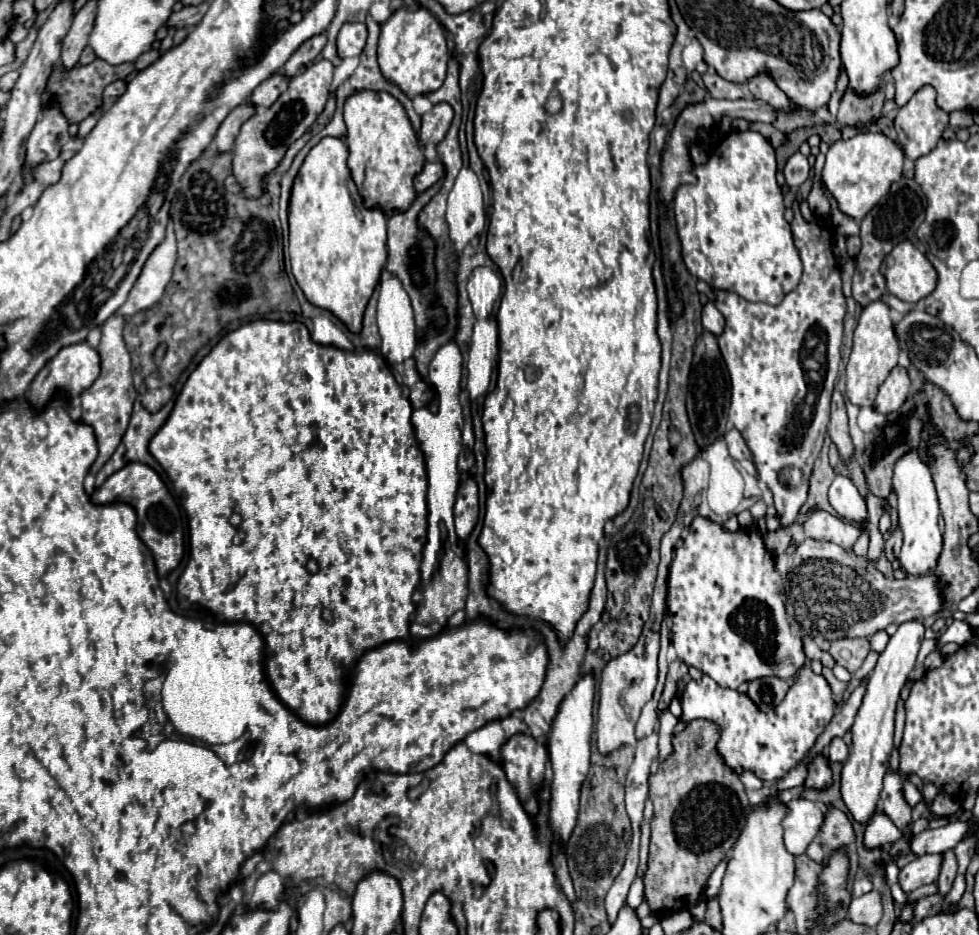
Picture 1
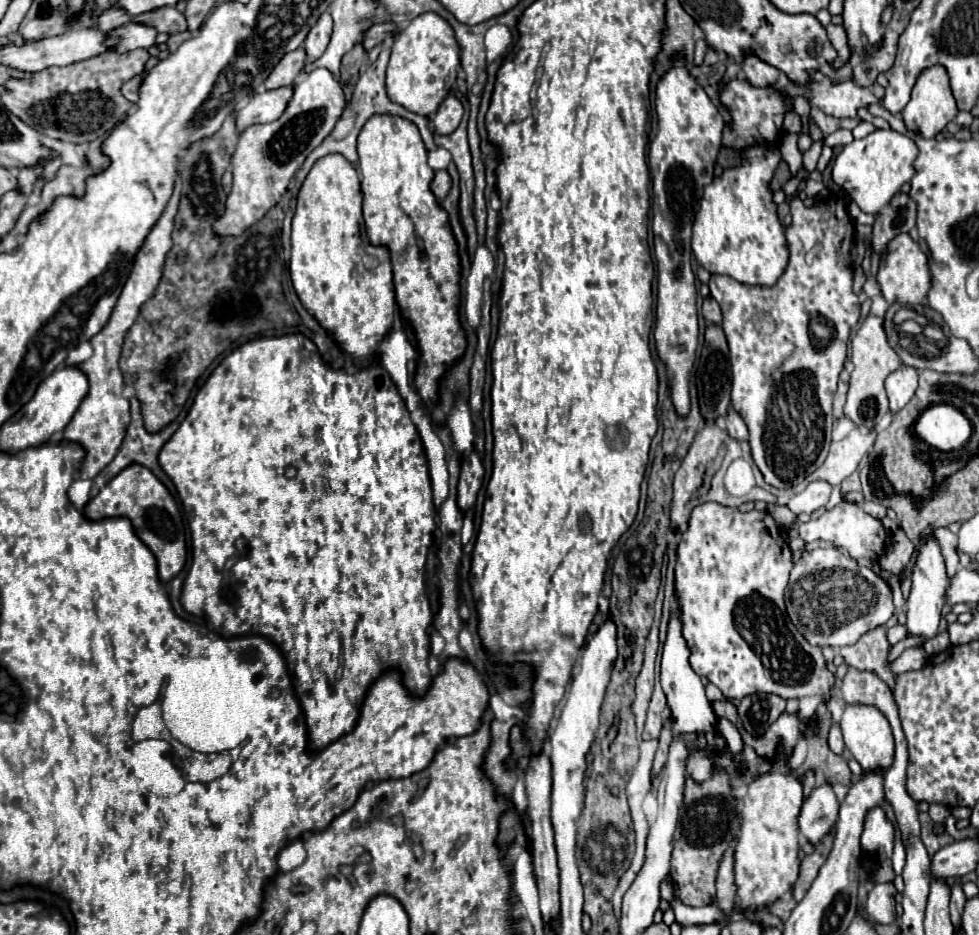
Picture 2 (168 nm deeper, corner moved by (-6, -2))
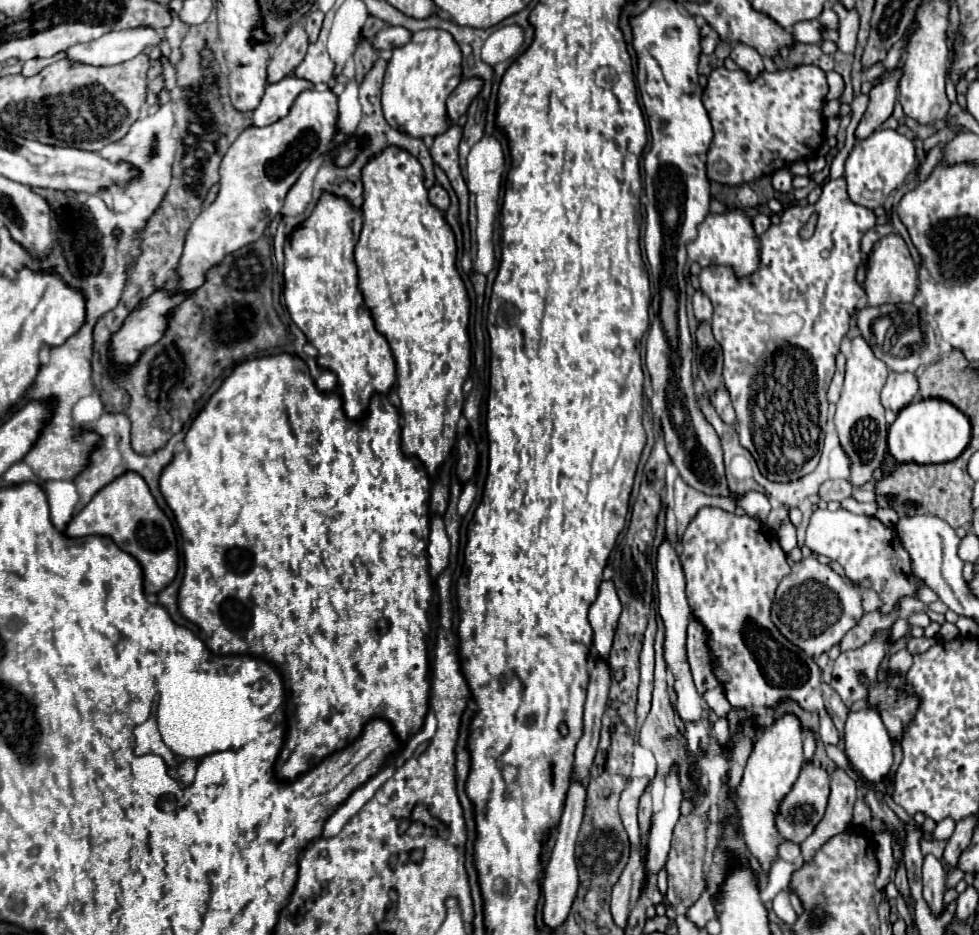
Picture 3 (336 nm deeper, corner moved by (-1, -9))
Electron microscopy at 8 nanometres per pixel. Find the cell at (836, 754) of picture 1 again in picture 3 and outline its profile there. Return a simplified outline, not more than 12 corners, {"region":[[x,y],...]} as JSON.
{"region":[[826,712],[820,714],[820,740],[838,744],[838,732]]}

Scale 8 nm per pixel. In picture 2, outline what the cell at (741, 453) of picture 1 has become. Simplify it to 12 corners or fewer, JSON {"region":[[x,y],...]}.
{"region":[[733,409],[727,433],[735,441],[749,441],[747,425]]}

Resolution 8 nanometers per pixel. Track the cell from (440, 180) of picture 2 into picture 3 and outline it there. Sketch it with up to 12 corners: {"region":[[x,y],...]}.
{"region":[[440,184],[430,188],[430,202],[446,212],[450,198]]}

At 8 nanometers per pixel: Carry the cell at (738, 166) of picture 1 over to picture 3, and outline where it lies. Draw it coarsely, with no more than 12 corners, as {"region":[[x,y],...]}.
{"region":[[742,210],[708,214],[688,244],[700,266],[758,268],[758,238]]}

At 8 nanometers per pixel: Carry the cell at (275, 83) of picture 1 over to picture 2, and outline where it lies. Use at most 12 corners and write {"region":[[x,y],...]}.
{"region":[[305,49],[287,53],[265,81],[267,89],[291,87],[305,65]]}

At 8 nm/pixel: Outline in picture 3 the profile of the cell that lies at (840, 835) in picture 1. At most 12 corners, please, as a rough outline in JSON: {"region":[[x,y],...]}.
{"region":[[804,762],[776,828],[802,844],[822,820],[830,776]]}

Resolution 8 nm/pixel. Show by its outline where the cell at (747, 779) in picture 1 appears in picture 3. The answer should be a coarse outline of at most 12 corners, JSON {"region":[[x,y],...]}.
{"region":[[724,684],[704,692],[708,708],[718,716],[732,710]]}

